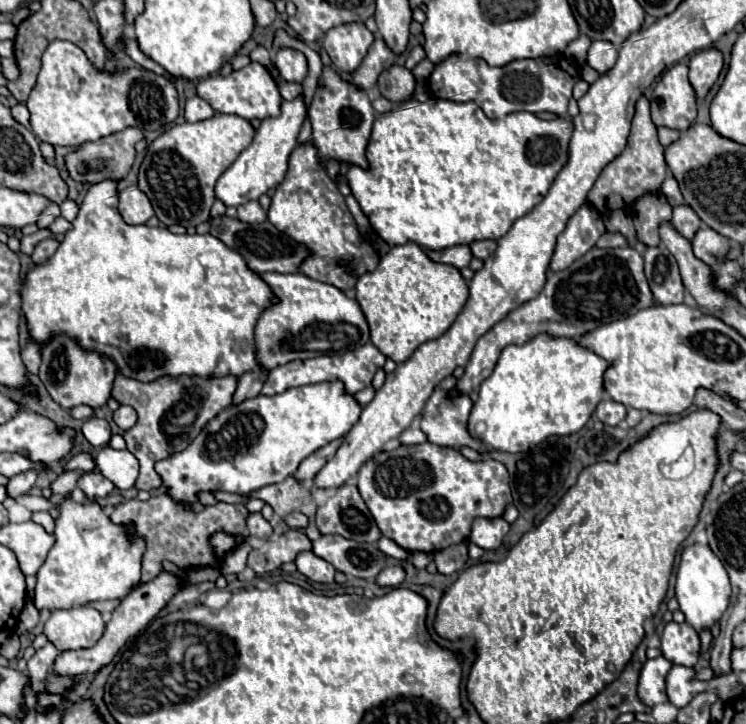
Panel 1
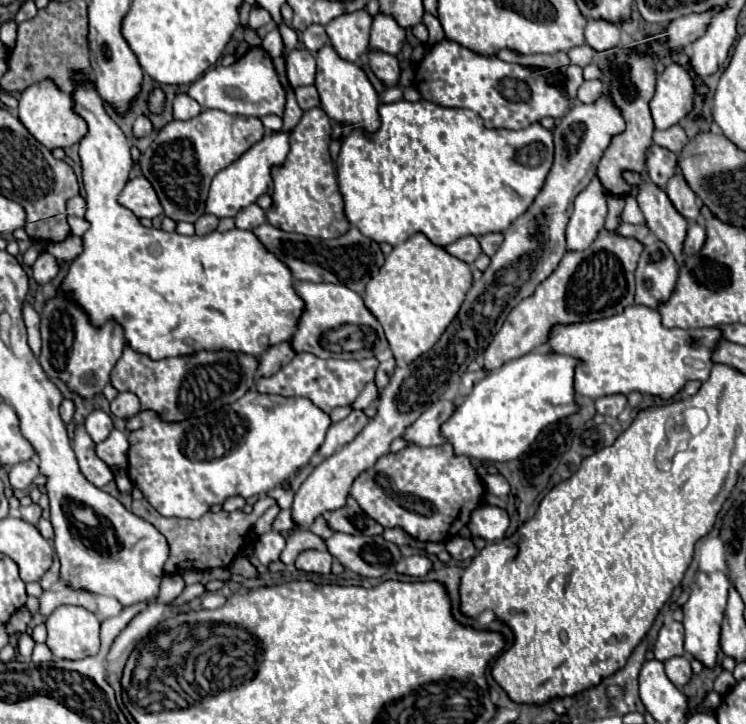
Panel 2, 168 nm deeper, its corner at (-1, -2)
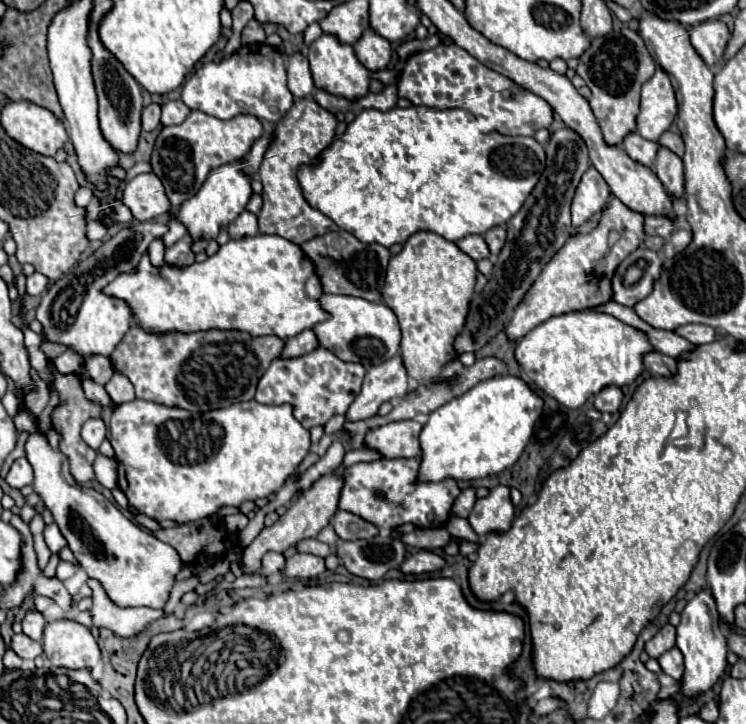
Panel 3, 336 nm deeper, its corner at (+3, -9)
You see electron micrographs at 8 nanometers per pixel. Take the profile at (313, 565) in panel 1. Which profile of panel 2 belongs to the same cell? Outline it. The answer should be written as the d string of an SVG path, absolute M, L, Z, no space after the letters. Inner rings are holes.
M304 550L296 558L296 568L304 572L318 572L318 574L328 574L332 564L330 552L320 552L320 550Z

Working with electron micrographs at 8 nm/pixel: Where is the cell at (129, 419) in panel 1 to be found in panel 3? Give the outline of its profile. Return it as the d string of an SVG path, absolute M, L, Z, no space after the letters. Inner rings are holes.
M114 373L114 377L104 387L106 387L106 391L108 391L114 405L122 405L122 403L128 403L128 401L136 399L132 383L120 373Z

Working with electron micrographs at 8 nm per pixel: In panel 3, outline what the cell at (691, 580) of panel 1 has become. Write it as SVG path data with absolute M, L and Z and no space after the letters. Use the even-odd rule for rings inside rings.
M702 589L694 595L692 601L682 611L682 621L676 627L676 647L684 655L684 677L682 677L682 693L688 697L696 697L698 693L708 691L726 671L726 649L728 641L722 633L716 601L708 589Z

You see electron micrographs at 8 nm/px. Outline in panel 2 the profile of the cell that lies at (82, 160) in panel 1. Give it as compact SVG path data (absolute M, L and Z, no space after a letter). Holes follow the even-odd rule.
M138 116L136 122L134 122L134 136L142 138L142 136L148 136L152 132L152 122L148 116Z

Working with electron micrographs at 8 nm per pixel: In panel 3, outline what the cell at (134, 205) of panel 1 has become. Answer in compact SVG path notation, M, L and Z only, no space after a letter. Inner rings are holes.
M142 173L130 179L122 191L122 203L138 221L152 221L170 211L162 181L154 173Z

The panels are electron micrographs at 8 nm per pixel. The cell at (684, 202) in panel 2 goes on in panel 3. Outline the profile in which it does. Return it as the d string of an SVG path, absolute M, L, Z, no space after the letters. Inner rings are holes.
M660 147L654 163L654 173L662 181L666 193L670 193L674 199L684 197L684 167L680 157L676 157L666 147Z

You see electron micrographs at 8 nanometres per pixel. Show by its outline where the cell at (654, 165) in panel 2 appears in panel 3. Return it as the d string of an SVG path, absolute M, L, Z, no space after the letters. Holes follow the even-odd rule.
M630 133L630 135L624 139L624 151L626 151L634 161L638 161L638 163L644 165L644 167L652 167L652 165L654 165L658 147L660 147L658 143L648 141L648 139L640 137L638 133Z

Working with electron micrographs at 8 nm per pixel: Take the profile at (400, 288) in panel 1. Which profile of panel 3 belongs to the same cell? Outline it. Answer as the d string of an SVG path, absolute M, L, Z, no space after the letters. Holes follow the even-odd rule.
M428 231L414 233L404 243L404 249L398 255L392 255L386 281L384 281L384 289L380 289L380 301L388 305L398 317L398 325L402 331L400 355L412 379L432 381L440 375L446 361L454 359L452 341L462 331L462 325L468 313L468 303L472 297L472 289L474 289L474 281L476 281L476 273L478 273L476 263L466 253L462 253L456 247L456 243L446 241L444 237L436 233L428 233Z

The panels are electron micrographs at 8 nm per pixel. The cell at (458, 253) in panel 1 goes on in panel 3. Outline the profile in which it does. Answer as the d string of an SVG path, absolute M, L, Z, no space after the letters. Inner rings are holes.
M468 235L468 237L460 239L460 241L456 241L456 245L458 245L460 251L464 251L464 253L466 253L468 257L472 257L474 261L480 261L480 259L490 257L488 245L484 243L484 239L482 239L480 235Z

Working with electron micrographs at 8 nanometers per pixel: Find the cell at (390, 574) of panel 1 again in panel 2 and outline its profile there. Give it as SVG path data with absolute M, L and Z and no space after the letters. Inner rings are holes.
M408 556L396 564L396 570L400 574L416 576L416 578L426 576L430 572L430 568L432 568L432 560L428 556Z

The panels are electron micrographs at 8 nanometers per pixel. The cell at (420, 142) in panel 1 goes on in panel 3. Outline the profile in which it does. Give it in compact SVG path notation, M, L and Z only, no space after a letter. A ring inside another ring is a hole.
M392 107L390 111L378 111L378 109L364 109L346 129L346 133L340 139L334 139L334 143L322 153L322 159L318 167L300 167L298 181L304 189L304 195L312 207L322 211L326 217L330 217L340 229L352 233L358 241L364 243L380 243L384 247L392 247L394 243L406 243L406 239L416 231L432 231L442 235L448 241L458 241L460 237L468 235L484 235L488 229L496 225L506 225L508 219L512 219L520 207L524 205L526 197L534 189L536 181L540 179L544 171L544 149L534 137L510 137L500 133L488 133L484 135L480 125L480 119L464 109L426 109L426 107Z

